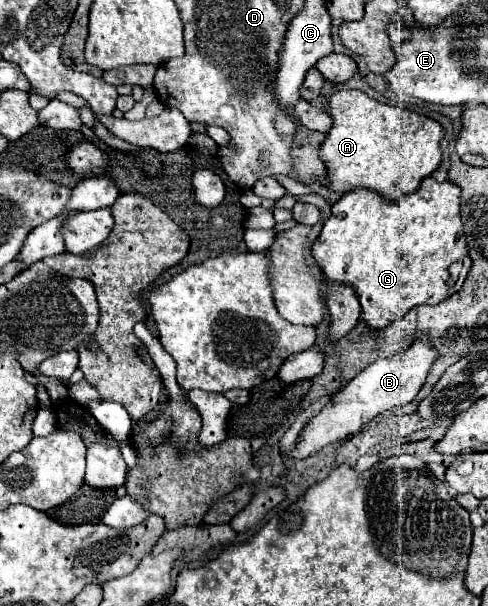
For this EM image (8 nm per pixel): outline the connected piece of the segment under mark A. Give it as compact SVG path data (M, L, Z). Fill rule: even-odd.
M345 89L329 99L333 129L321 145L321 159L327 165L327 179L333 191L347 193L355 187L367 187L391 199L413 193L421 179L431 175L443 161L441 141L445 127L405 107L385 105L363 91Z

